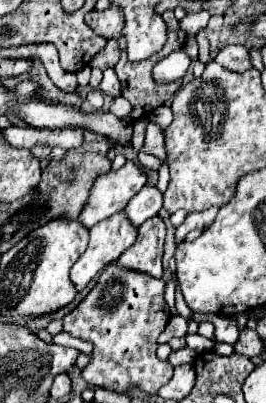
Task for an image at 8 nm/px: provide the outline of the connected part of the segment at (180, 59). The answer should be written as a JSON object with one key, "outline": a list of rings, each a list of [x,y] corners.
{"outline":[[[175,51],[167,59],[161,59],[155,65],[153,75],[161,83],[169,83],[169,81],[181,79],[185,75],[185,71],[189,69],[189,65],[191,65],[191,57],[185,51]]]}

